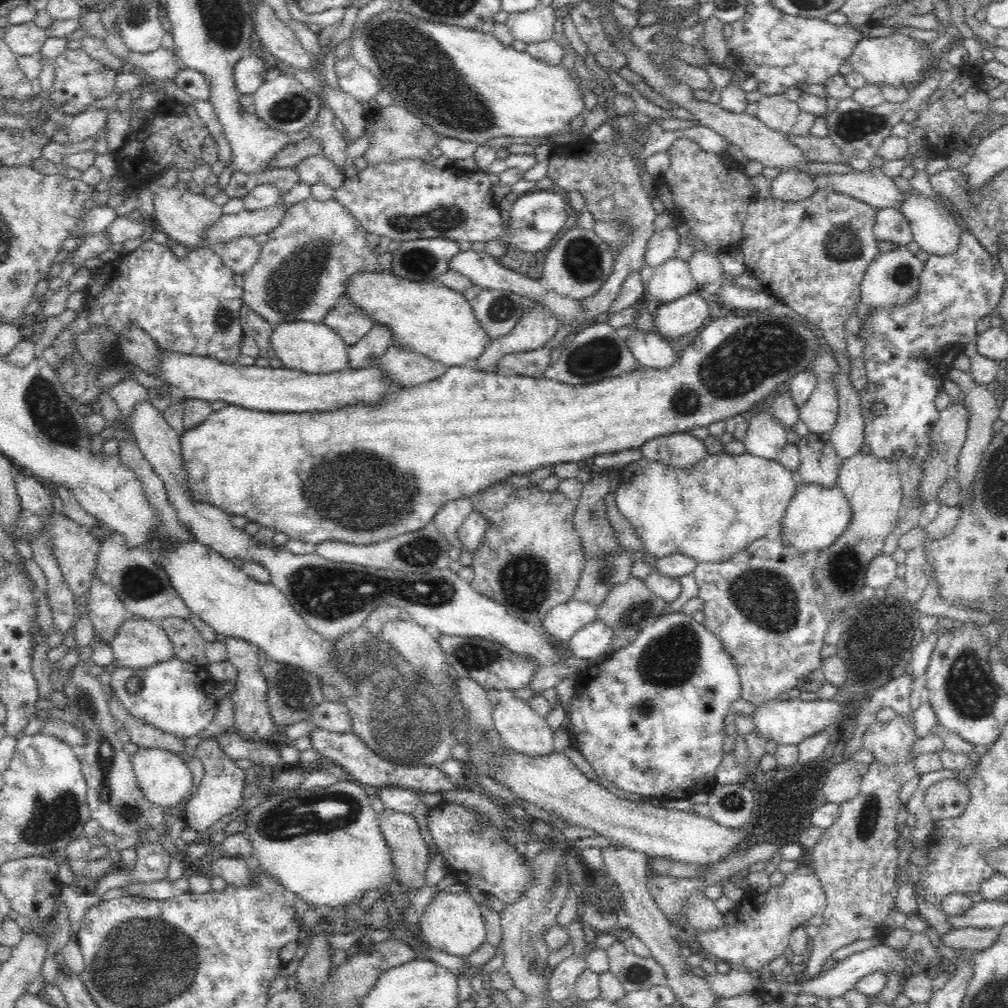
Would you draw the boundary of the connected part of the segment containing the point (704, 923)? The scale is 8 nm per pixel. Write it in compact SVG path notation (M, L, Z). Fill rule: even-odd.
M694 895L685 908L688 926L692 926L698 933L705 933L719 929L725 925L724 913L714 904L714 900L707 896Z

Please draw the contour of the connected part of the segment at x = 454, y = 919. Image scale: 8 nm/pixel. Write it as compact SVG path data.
M439 892L434 900L422 913L419 924L425 940L436 950L445 952L448 956L470 956L487 942L486 925L481 907L470 894L448 894Z

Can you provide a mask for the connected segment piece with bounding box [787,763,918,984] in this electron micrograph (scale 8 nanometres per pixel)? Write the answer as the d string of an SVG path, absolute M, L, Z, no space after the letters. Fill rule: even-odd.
M870 763L867 774L861 777L858 796L839 804L838 820L832 827L823 832L820 840L811 849L812 864L809 866L820 879L826 895L826 906L822 914L823 923L818 927L817 936L812 938L813 950L806 956L807 966L804 970L795 972L793 977L787 979L788 984L807 981L818 976L826 970L824 964L834 952L853 942L876 936L878 928L889 922L890 914L896 910L896 896L899 889L898 884L896 884L896 875L899 872L897 862L900 851L898 845L896 845L899 836L896 827L896 814L902 803L899 792L902 785L917 774L918 772L912 766L912 763L906 763L895 769Z

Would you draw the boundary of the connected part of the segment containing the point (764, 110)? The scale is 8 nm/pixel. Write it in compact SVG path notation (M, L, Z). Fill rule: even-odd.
M762 95L757 118L770 130L788 137L801 111L798 102L791 102L784 95Z

